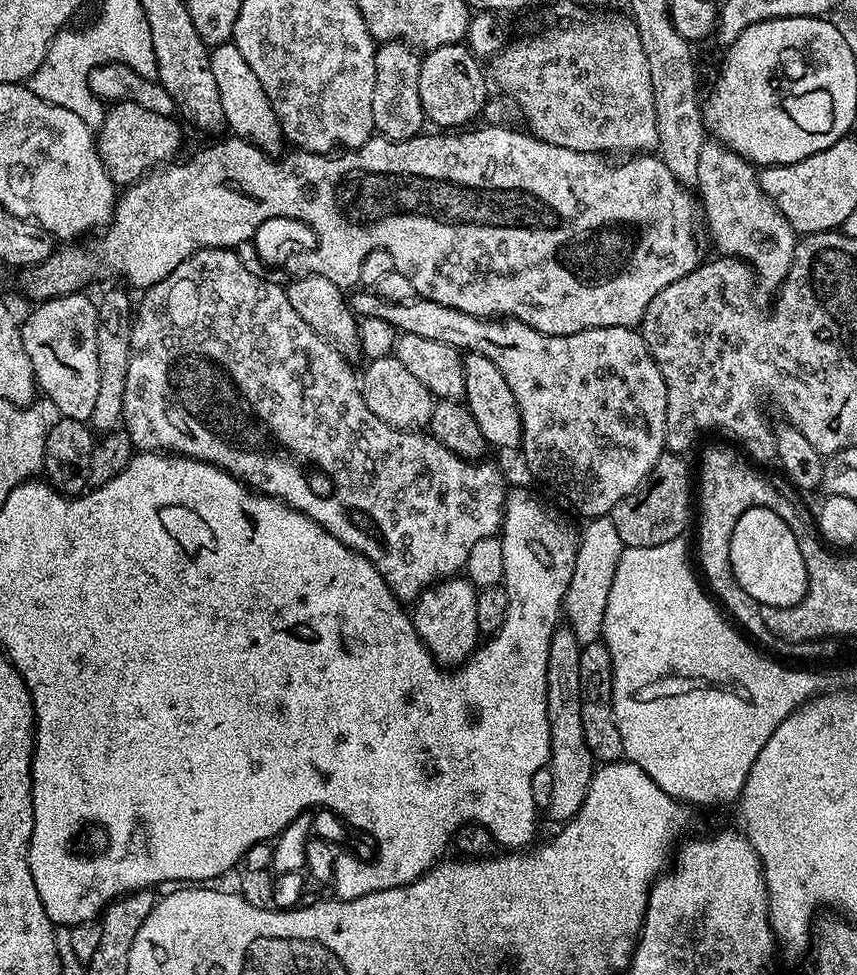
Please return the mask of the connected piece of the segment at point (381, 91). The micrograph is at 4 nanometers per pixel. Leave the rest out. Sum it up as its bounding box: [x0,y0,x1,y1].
[374,41,426,140]

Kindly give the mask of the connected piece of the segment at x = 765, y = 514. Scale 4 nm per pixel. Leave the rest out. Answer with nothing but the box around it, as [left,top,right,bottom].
[730,508,808,608]

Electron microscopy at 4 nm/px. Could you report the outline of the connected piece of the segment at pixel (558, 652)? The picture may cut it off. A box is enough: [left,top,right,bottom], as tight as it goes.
[546,635,594,818]

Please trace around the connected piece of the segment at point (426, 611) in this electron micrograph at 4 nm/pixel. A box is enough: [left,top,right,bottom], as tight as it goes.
[410,578,482,666]

